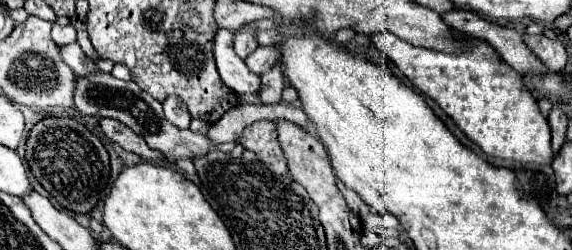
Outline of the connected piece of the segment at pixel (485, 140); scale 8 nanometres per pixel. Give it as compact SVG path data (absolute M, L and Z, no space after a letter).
M453 31L455 37L467 39L467 49L461 53L443 53L435 49L415 47L393 33L369 35L377 49L407 75L407 79L427 97L431 97L455 125L479 145L489 157L513 159L521 163L547 165L555 157L551 149L549 123L539 111L533 91L523 83L523 75L513 71L497 51L483 39Z

